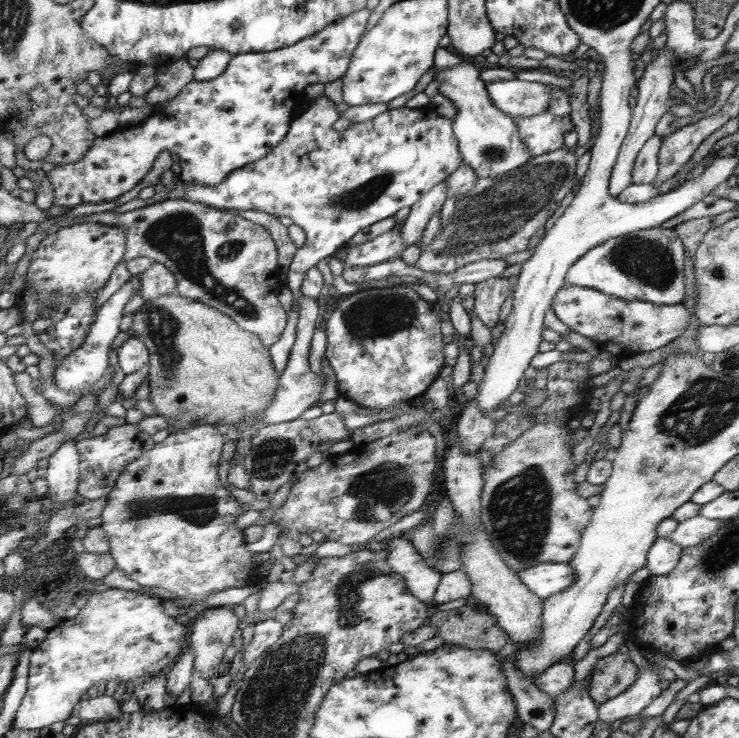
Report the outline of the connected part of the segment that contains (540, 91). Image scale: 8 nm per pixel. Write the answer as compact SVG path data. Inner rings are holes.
M491 81L487 83L487 93L494 104L512 118L538 116L549 109L550 90L539 82Z

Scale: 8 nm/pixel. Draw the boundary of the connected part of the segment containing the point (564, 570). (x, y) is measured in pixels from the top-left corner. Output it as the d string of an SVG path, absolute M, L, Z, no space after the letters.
M551 562L538 563L519 572L518 576L523 584L542 600L552 597L557 592L567 590L575 578L569 563Z

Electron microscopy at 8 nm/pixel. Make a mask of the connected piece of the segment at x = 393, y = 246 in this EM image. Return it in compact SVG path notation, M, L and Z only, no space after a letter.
M393 228L372 238L370 242L346 248L346 257L341 262L343 266L358 266L358 268L376 266L376 264L388 262L392 258L401 258L402 252L406 249L403 233L401 230Z

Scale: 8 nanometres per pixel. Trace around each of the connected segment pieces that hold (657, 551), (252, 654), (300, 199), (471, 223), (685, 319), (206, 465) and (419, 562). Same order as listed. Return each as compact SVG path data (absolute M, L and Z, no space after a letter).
M659 537L647 554L647 568L654 576L670 573L681 559L683 547L669 538Z
M274 619L260 621L254 627L255 634L252 642L244 653L244 668L248 669L252 661L256 661L268 649L275 645L282 637L284 627Z
M320 96L312 101L309 108L297 120L292 122L286 139L274 149L271 155L232 172L223 183L216 186L184 184L184 200L188 202L205 204L225 211L236 208L243 212L256 210L277 217L288 216L306 233L306 242L294 253L293 261L286 274L286 284L294 296L291 311L288 313L288 326L279 342L269 348L270 358L278 375L285 370L295 342L298 303L300 303L298 299L302 295L300 287L306 271L311 270L326 256L332 256L346 248L350 239L360 230L376 224L379 220L390 218L404 206L414 206L424 194L432 190L432 187L448 179L448 176L463 165L463 156L459 152L454 134L454 121L439 116L431 107L394 108L368 122L354 123L344 132L336 128L336 121L340 118L340 108L337 108L335 103L326 96Z
M565 146L532 158L515 171L478 178L475 188L457 200L448 226L438 231L413 266L424 272L451 273L468 263L503 259L526 250L530 238L562 204L562 196L574 188L575 171L576 156Z
M562 284L551 304L556 316L573 330L603 346L607 342L619 344L630 352L643 353L666 346L683 335L690 323L690 310L683 303L677 305L652 304L643 300L622 300L599 289L582 288L576 284Z
M198 423L198 425L190 428L170 433L165 440L155 443L152 450L144 451L134 462L124 467L124 471L116 479L114 488L107 494L107 505L101 514L101 527L108 535L109 553L114 559L115 567L122 570L133 582L136 581L140 587L163 588L164 590L174 592L178 599L183 599L186 602L202 601L202 599L210 597L210 594L226 590L226 588L230 589L234 588L234 586L236 588L246 587L246 582L252 576L252 568L248 572L246 564L248 564L248 560L250 560L252 554L246 550L246 542L244 542L244 536L240 532L242 528L237 523L237 520L239 520L238 514L240 514L240 502L234 500L234 496L230 496L230 492L222 486L220 478L216 480L222 444L224 444L224 436L216 430L216 426L213 424Z
M397 536L376 543L367 542L364 548L372 546L388 549L388 564L394 572L404 576L412 596L416 596L419 602L433 603L442 574L422 559L422 555L408 539Z

